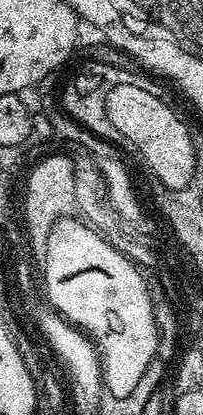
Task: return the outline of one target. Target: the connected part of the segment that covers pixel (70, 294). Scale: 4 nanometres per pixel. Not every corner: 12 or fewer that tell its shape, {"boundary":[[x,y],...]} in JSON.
{"boundary":[[59,217],[45,288],[91,339],[107,393],[157,361],[141,267]]}

